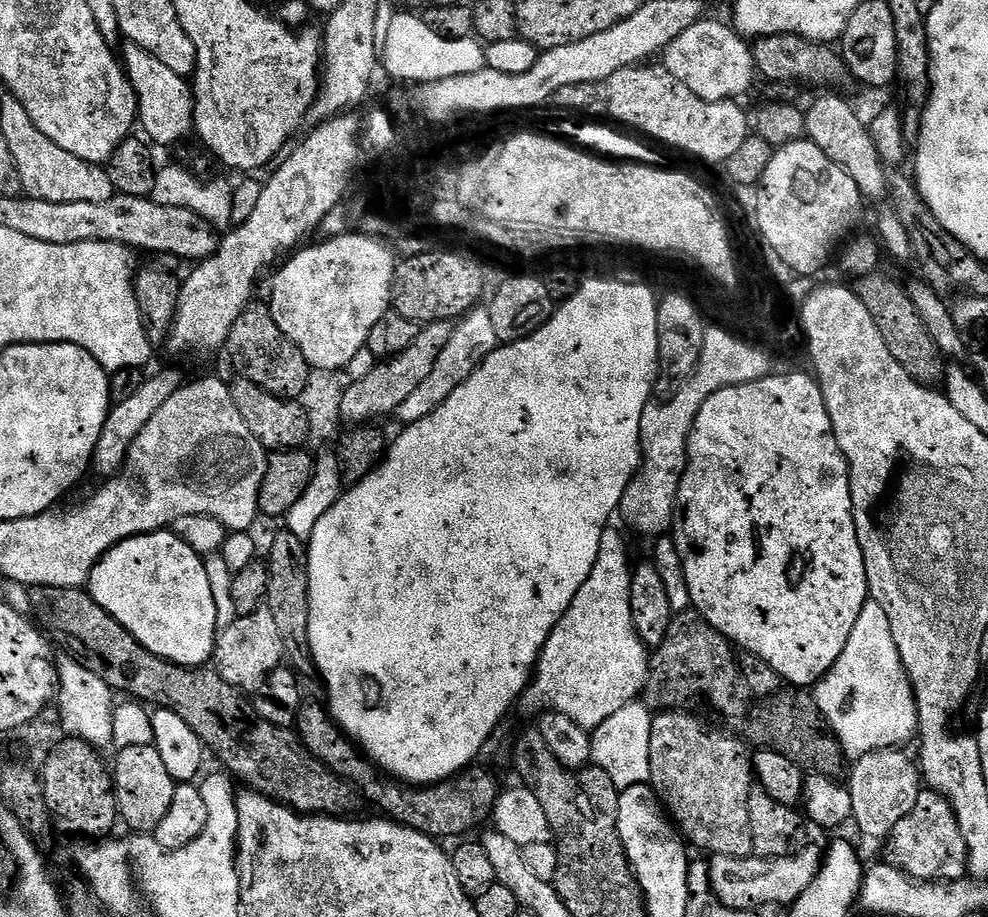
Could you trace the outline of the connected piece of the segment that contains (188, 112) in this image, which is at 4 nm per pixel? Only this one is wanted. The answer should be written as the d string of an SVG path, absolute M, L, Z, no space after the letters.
M131 42L123 46L125 48L124 56L122 52L122 67L136 91L138 124L141 129L144 127L143 135L153 145L161 144L164 148L182 143L188 135L191 137L194 132L192 115L196 109L196 102L189 81L174 74L170 66L165 66L159 58L154 58L154 54L142 50L142 46Z

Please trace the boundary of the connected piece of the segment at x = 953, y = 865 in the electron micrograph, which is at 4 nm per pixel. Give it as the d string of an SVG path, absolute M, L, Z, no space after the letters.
M921 791L914 810L910 810L886 837L887 844L887 863L915 880L963 880L968 876L966 838L962 838L962 830L958 830L956 811L948 799L937 792Z

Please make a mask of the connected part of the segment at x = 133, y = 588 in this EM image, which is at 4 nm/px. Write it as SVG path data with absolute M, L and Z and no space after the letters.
M171 530L133 536L124 541L122 551L124 564L105 563L90 574L86 590L94 602L110 613L137 642L146 646L146 650L187 668L205 667L216 655L218 635L214 594L210 591L210 578L206 578L205 557L190 550L190 546L186 546L186 542Z

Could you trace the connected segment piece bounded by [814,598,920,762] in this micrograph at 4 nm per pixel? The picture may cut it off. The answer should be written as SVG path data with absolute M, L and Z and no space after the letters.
M870 598L864 603L862 614L858 614L858 622L854 622L854 630L850 630L850 642L846 642L846 650L842 650L838 662L834 662L834 666L824 675L823 680L816 681L814 695L818 710L824 715L832 733L840 739L844 755L849 761L858 761L866 754L883 748L899 749L911 736L913 739L917 735L920 723L912 683L909 682L900 661L898 646L894 644L890 618L886 618L886 610L882 610L878 602Z

